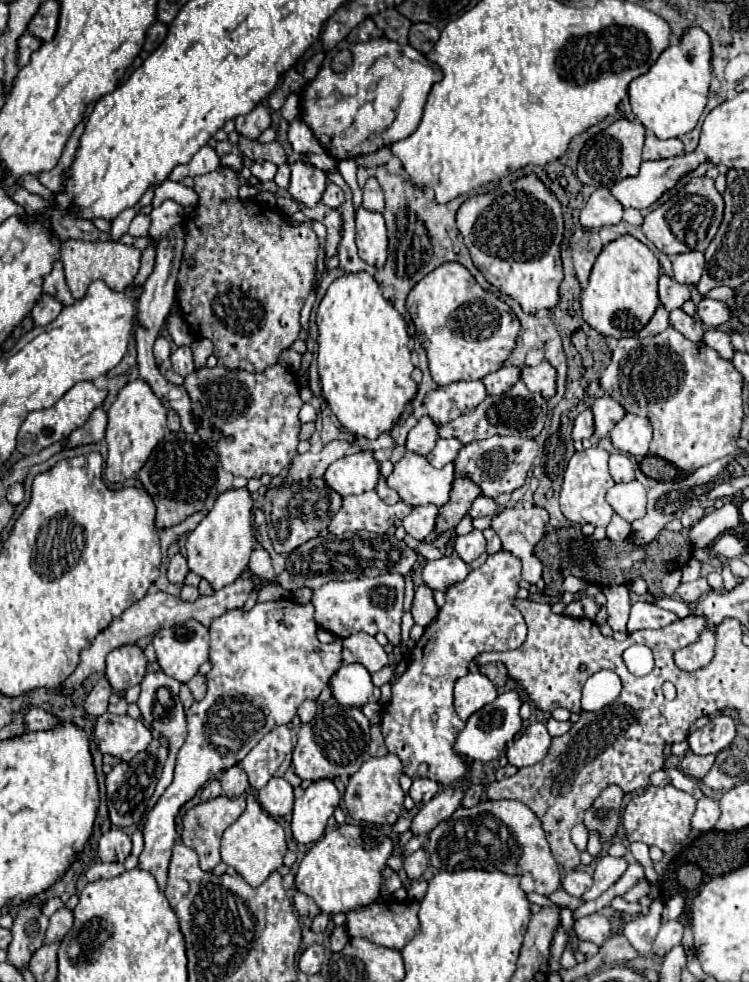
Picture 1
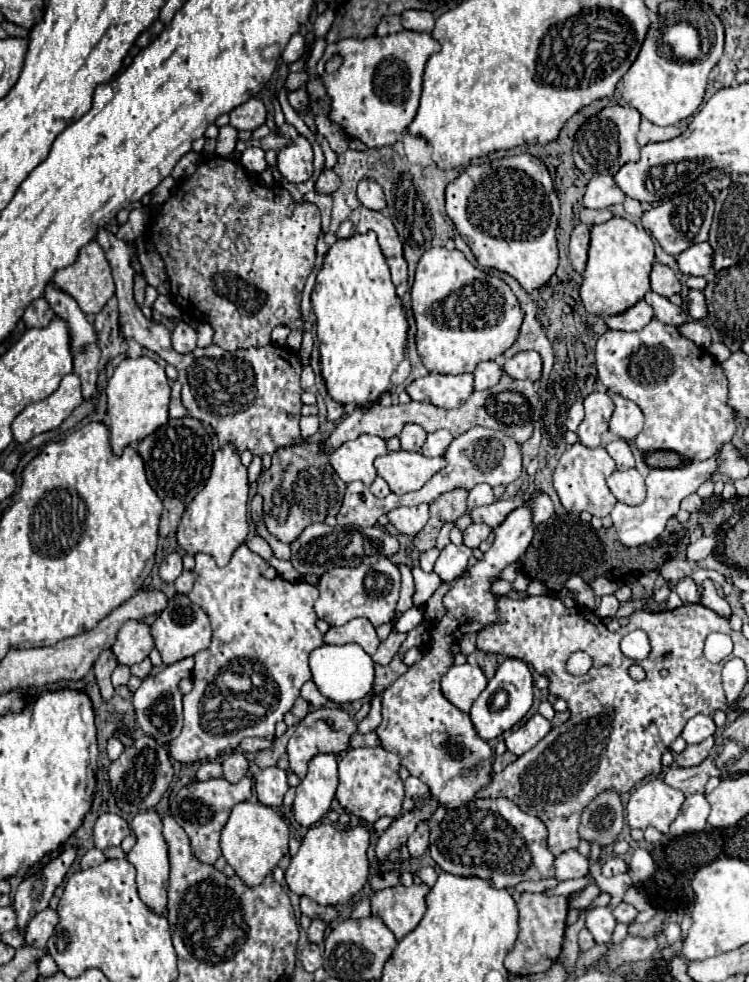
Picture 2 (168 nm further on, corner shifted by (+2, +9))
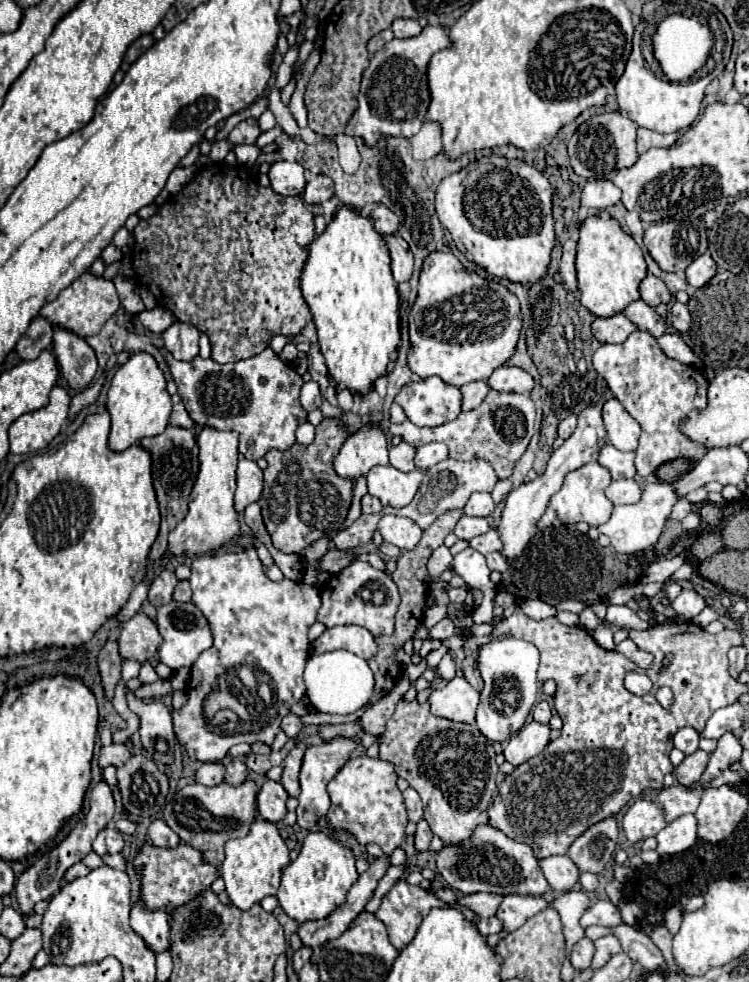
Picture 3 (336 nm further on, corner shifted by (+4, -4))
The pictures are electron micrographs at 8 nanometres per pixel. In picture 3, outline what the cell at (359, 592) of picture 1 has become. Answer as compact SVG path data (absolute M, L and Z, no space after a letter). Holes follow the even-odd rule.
M353 562L339 574L331 576L319 590L323 606L319 610L317 620L327 628L343 626L343 624L359 624L367 628L375 638L393 632L395 612L401 602L397 584L389 574L373 568L369 562Z

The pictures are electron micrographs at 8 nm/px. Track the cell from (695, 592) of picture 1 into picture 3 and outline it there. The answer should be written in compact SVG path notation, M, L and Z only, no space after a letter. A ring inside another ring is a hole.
M683 588L683 590L679 592L679 596L673 600L671 606L673 606L675 614L681 614L681 616L687 616L687 618L693 618L693 616L697 616L707 604L705 604L703 596L697 594L695 590L691 590L691 588Z

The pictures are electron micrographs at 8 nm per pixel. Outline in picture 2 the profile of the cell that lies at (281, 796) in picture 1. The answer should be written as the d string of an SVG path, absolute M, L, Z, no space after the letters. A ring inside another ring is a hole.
M267 767L267 769L257 773L255 781L257 781L257 787L255 787L257 799L263 805L279 807L283 803L283 795L289 789L287 773L285 771L281 771L279 767Z

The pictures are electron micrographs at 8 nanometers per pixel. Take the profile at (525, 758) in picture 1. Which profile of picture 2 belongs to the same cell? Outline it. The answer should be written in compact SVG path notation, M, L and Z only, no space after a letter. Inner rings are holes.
M535 713L531 719L527 719L515 731L507 731L503 735L503 739L505 739L505 745L511 753L523 755L529 749L533 749L549 731L551 731L551 723L543 715Z

